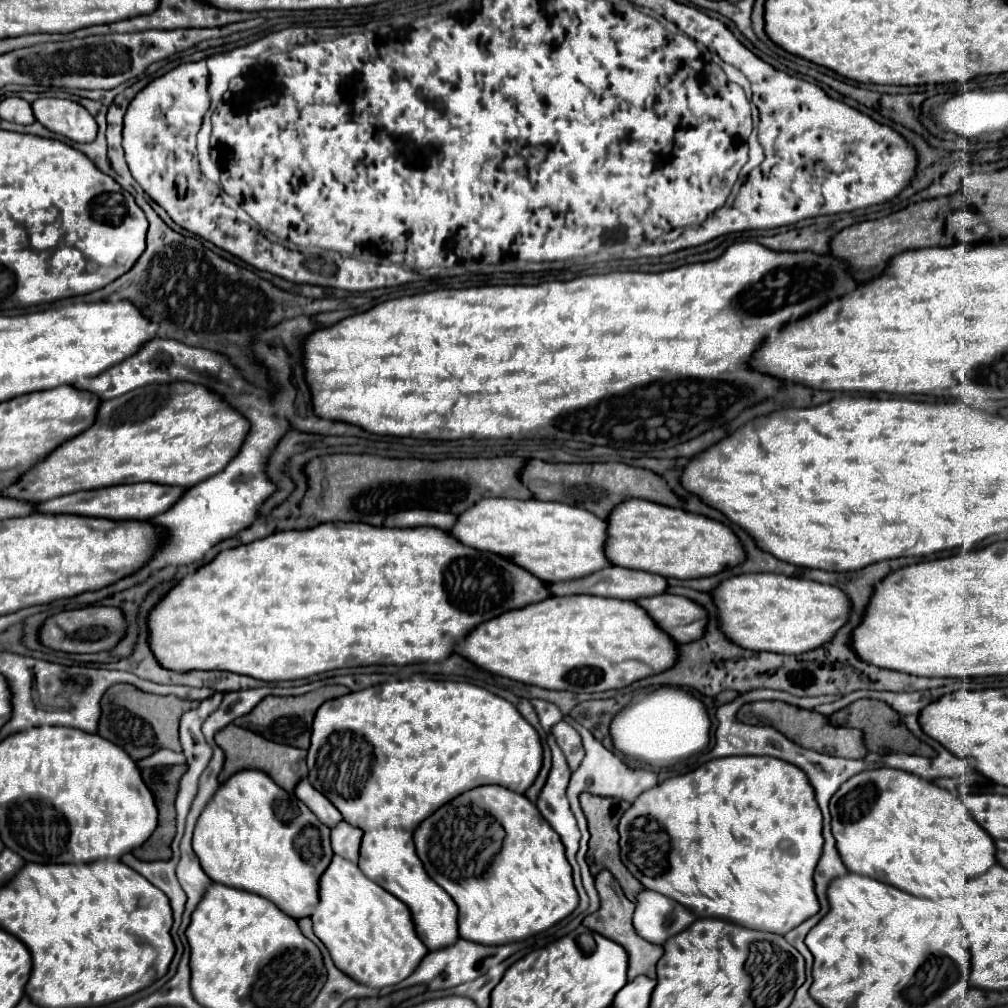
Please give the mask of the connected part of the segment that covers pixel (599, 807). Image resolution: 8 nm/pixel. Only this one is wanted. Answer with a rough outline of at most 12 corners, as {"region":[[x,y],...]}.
{"region":[[581,793],[589,825],[587,865],[607,869],[625,897],[643,885],[619,859],[617,825],[631,807],[623,799]]}

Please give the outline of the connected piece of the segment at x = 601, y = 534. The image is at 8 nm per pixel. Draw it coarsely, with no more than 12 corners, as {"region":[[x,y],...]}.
{"region":[[481,499],[449,535],[555,583],[611,567],[603,519]]}

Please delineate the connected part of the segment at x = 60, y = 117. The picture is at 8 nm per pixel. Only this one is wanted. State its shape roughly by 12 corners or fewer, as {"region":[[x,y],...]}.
{"region":[[37,99],[35,119],[49,131],[91,143],[97,123],[69,99]]}

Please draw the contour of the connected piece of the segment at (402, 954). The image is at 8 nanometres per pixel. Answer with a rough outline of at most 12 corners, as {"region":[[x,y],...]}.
{"region":[[333,857],[313,933],[373,989],[427,955],[407,905]]}

